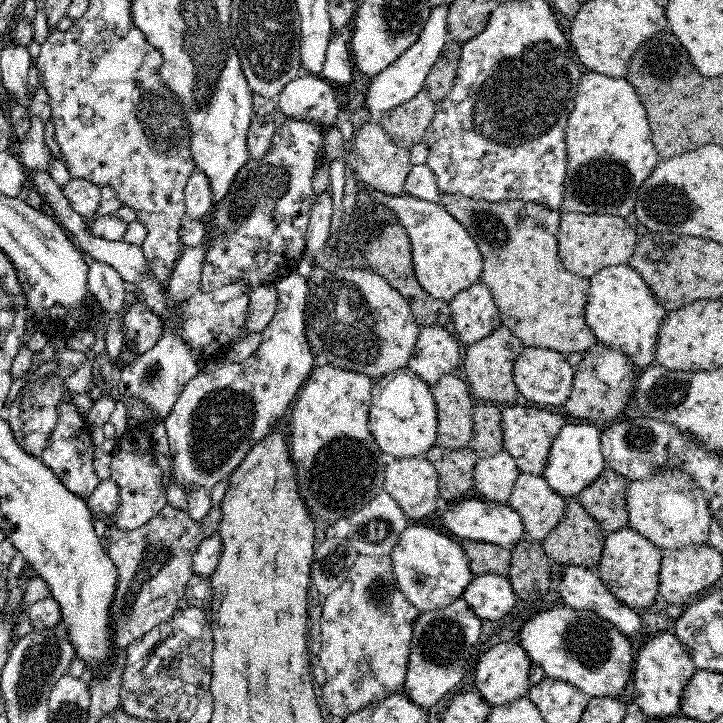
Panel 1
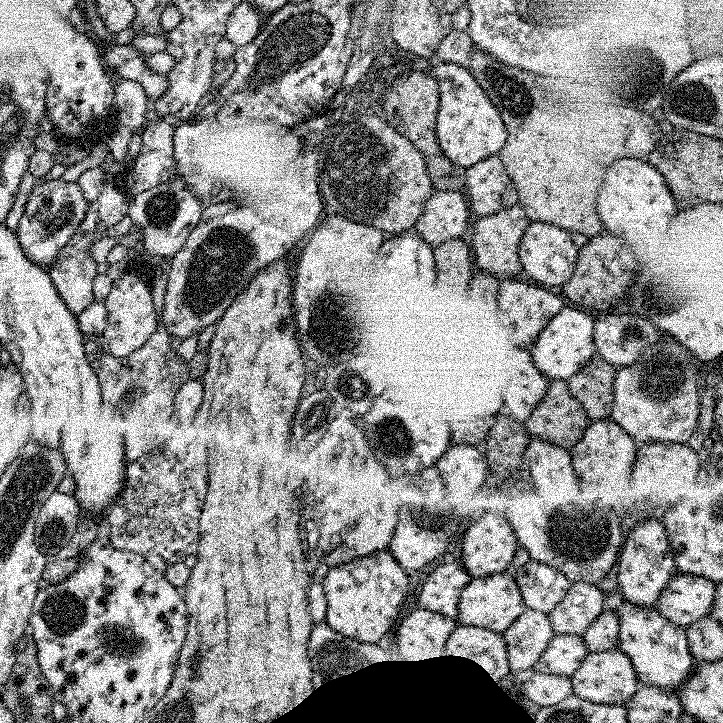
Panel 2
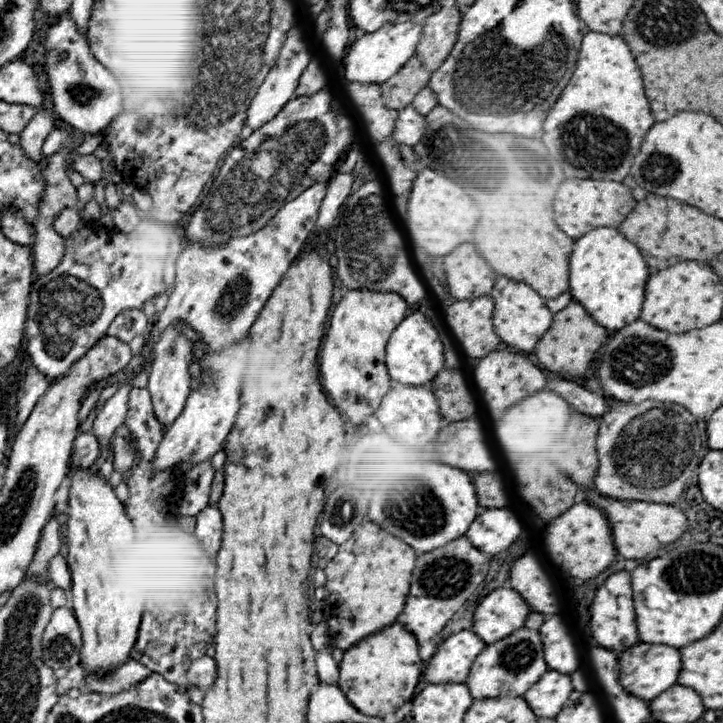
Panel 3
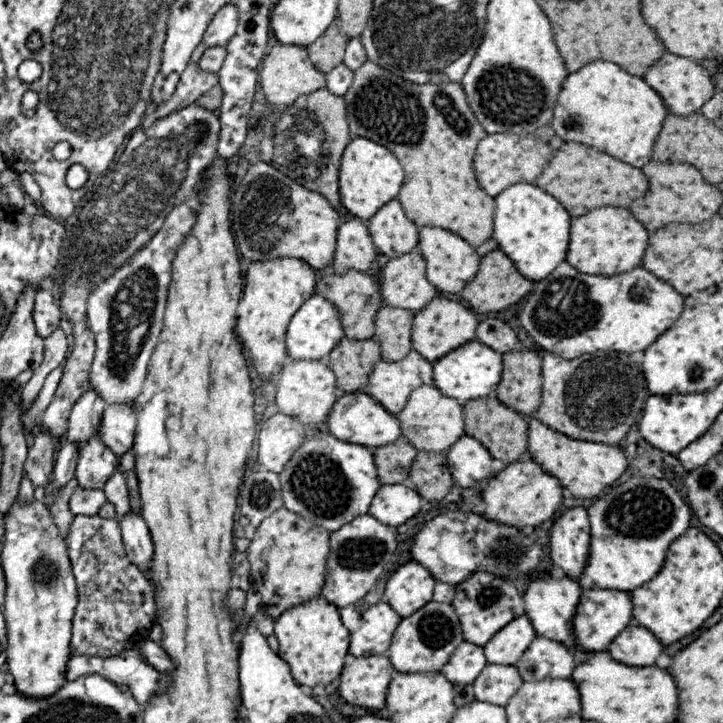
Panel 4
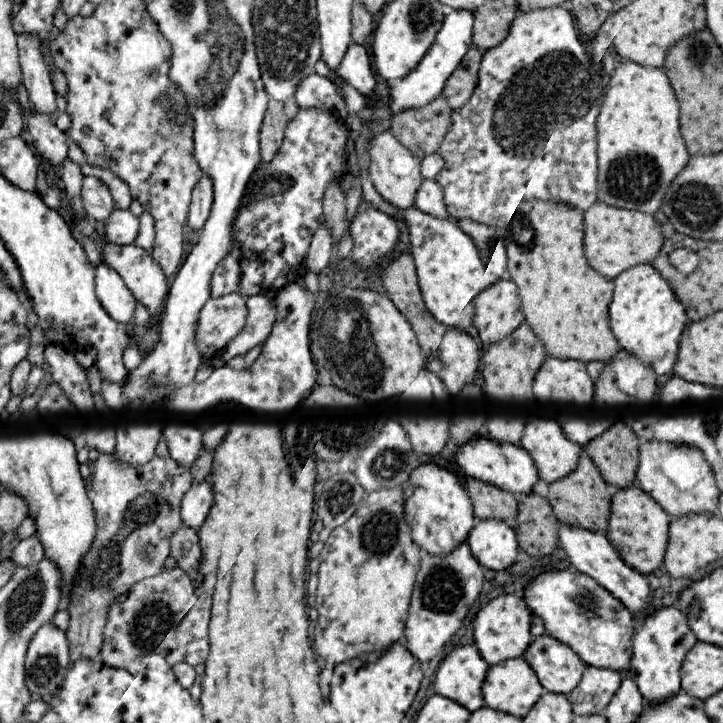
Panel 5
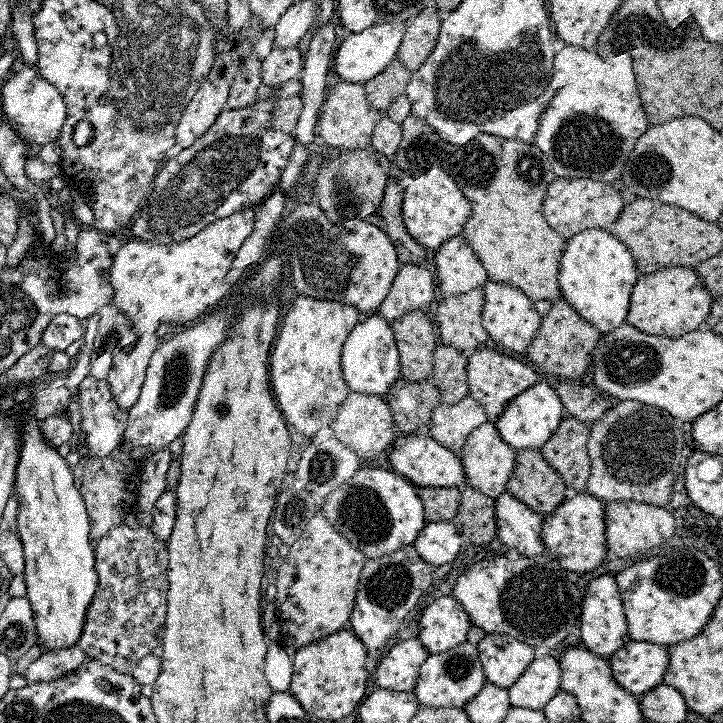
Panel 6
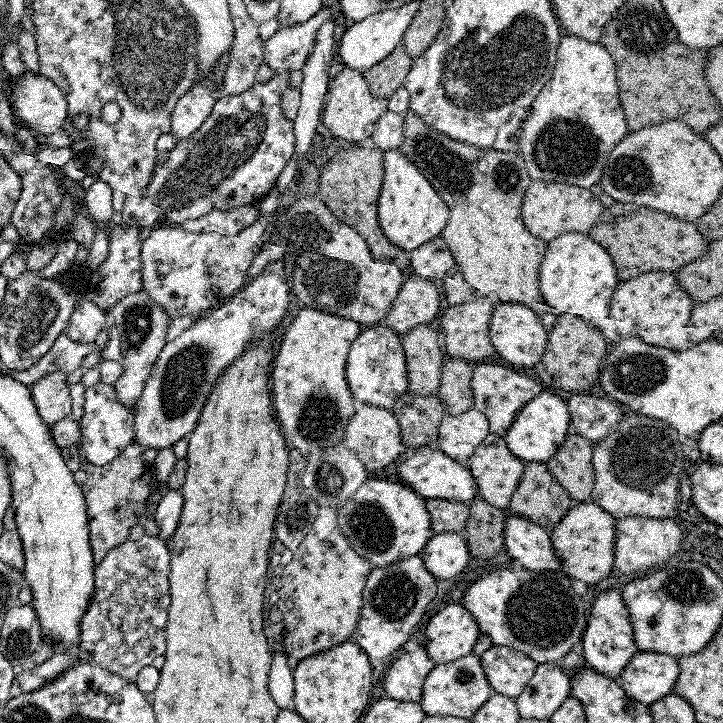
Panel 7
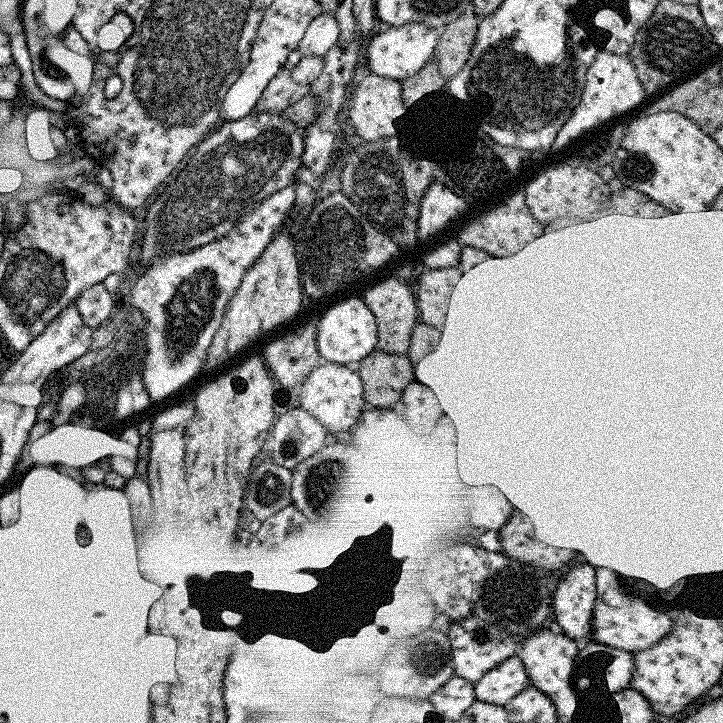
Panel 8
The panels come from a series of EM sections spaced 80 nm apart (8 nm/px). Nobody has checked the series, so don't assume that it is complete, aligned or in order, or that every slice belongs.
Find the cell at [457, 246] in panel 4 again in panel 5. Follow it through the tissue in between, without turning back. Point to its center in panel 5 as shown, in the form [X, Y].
[562, 386]

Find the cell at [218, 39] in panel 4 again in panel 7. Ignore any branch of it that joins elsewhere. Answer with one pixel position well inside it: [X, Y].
[303, 1]

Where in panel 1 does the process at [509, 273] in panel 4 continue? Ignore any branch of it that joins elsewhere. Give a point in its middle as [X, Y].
[592, 400]

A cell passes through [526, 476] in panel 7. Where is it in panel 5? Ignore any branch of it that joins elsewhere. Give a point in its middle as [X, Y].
[583, 499]

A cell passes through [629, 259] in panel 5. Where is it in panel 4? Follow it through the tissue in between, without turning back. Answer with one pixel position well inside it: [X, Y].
[499, 161]

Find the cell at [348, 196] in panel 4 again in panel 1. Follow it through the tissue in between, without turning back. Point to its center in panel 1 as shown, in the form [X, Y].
[445, 259]

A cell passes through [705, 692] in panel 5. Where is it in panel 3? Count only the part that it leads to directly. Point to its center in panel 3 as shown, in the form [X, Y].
[647, 671]

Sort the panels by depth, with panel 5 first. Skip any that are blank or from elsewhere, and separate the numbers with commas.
5, 1, 2, 7, 6, 3, 8, 4

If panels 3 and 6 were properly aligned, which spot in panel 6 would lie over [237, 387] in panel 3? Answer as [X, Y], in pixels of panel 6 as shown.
[191, 386]

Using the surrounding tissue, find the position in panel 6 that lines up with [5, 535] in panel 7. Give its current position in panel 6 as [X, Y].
[4, 525]

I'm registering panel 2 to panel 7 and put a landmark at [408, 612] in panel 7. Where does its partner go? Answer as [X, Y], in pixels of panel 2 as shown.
[443, 521]

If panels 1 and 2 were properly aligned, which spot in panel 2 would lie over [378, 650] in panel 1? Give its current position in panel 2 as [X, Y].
[373, 505]

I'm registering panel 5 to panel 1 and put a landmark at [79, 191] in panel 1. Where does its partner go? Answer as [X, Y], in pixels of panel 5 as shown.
[88, 185]

